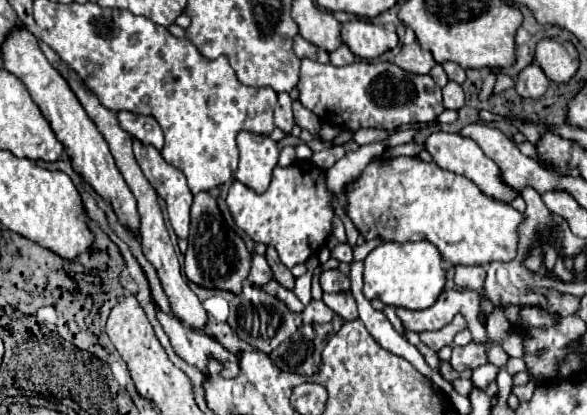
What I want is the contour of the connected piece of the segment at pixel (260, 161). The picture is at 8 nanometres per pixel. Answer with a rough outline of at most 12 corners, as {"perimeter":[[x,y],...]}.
{"perimeter":[[238,133],[236,179],[264,193],[278,163],[278,145],[266,135]]}

